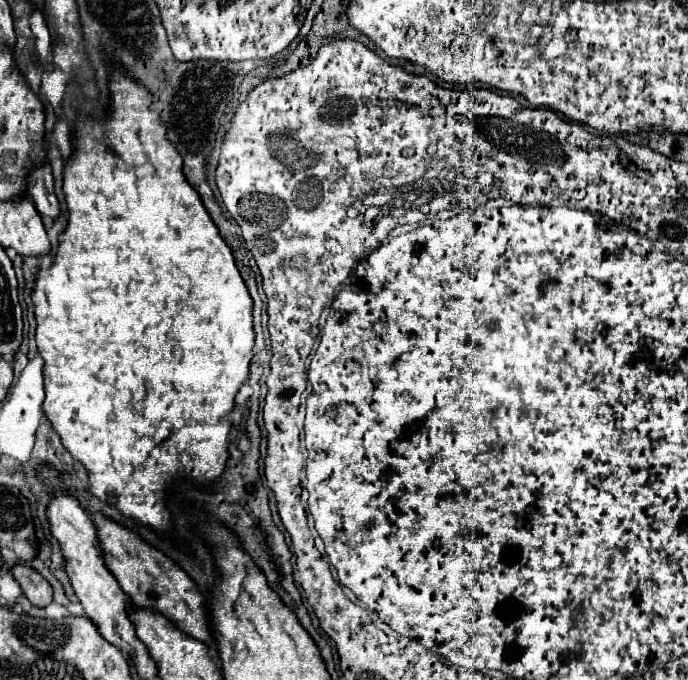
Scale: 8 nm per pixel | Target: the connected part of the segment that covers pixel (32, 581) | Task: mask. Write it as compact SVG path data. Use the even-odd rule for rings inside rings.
M22 563L14 565L12 575L20 583L20 587L24 591L24 597L32 605L46 607L54 601L54 589L50 587L50 583L46 579L42 579L42 575L38 575L38 571L34 571L34 567L22 565Z

